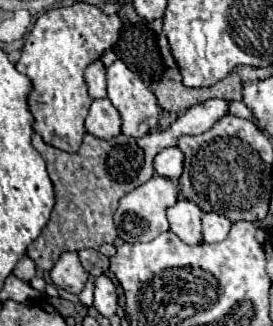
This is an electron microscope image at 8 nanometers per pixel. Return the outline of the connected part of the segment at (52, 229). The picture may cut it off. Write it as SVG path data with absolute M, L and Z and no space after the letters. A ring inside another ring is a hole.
M205 100L191 106L185 114L181 114L167 130L149 132L143 138L131 138L119 134L111 140L99 140L91 134L85 134L79 152L69 154L47 146L39 134L33 134L33 146L47 162L47 172L55 190L55 206L51 212L51 220L41 230L41 234L29 244L27 256L41 270L51 270L63 250L83 250L95 248L101 244L113 244L117 238L117 230L113 224L113 212L119 204L119 198L145 184L153 176L153 158L163 148L177 146L177 140L187 134L203 134L209 130L221 116L227 114L225 100ZM107 146L107 152L105 152Z

